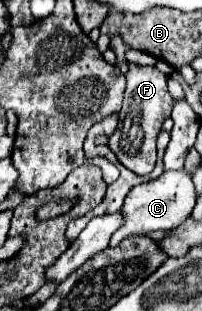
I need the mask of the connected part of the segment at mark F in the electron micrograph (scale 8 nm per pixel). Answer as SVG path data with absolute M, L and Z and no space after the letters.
M130 62L126 72L126 92L124 104L118 112L120 120L116 132L110 138L100 138L102 144L108 144L118 160L132 170L134 174L150 174L156 164L156 136L166 118L170 118L174 108L174 100L168 92L168 76L160 72L156 66L140 66Z

